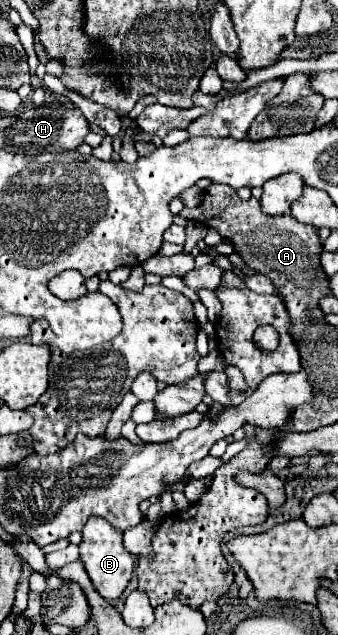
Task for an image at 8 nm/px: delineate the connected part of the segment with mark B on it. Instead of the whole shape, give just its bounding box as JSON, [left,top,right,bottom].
[79,517,133,601]

